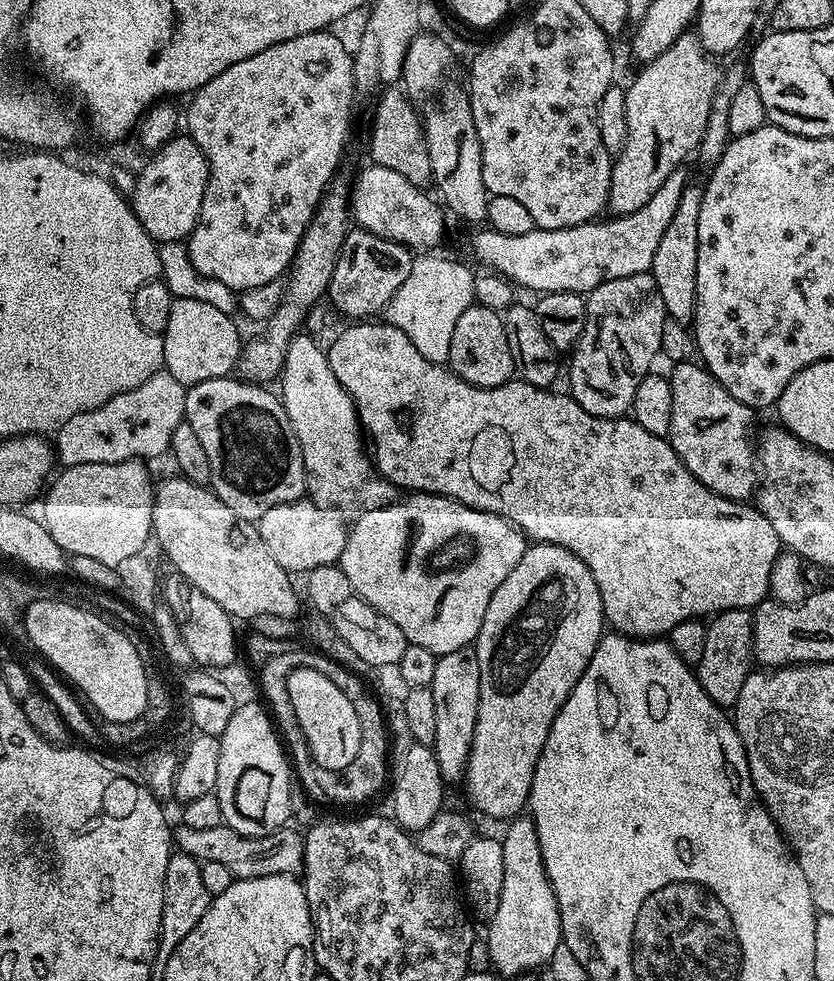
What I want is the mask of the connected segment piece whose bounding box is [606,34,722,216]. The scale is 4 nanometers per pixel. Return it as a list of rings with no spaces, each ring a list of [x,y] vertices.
[[[685,34],[666,50],[666,54],[658,54],[658,58],[647,61],[644,68],[626,88],[626,122],[628,137],[624,149],[612,162],[610,178],[610,194],[606,205],[609,213],[616,216],[634,214],[641,206],[650,202],[650,197],[661,187],[674,170],[681,167],[688,155],[695,153],[702,142],[702,134],[706,134],[706,118],[710,118],[710,106],[714,106],[714,94],[720,85],[722,68],[716,65],[710,53],[701,44],[696,34]]]

